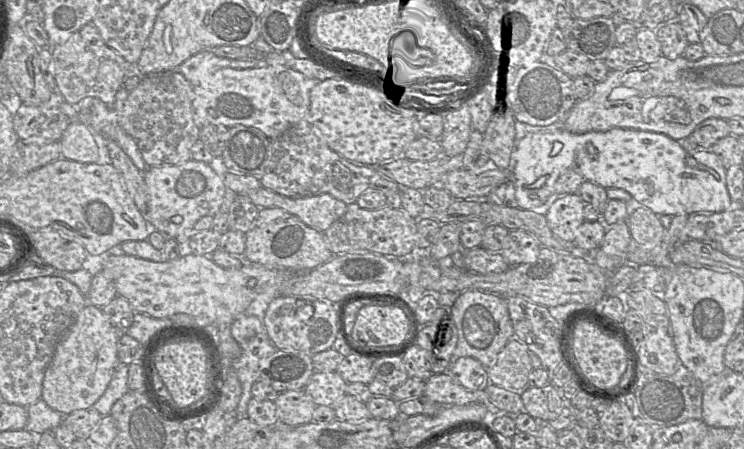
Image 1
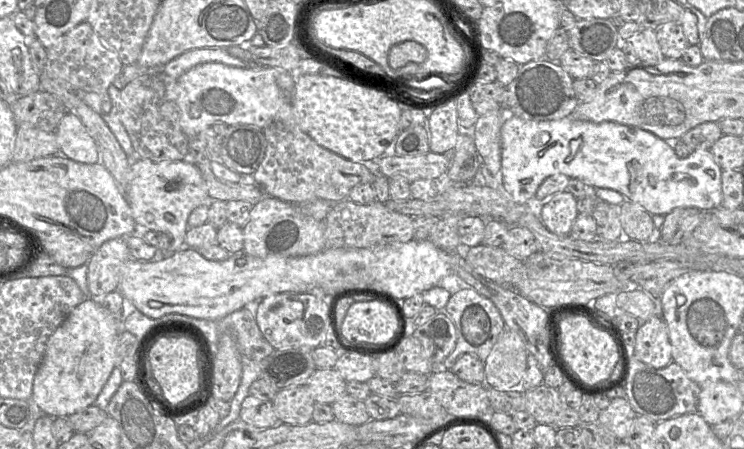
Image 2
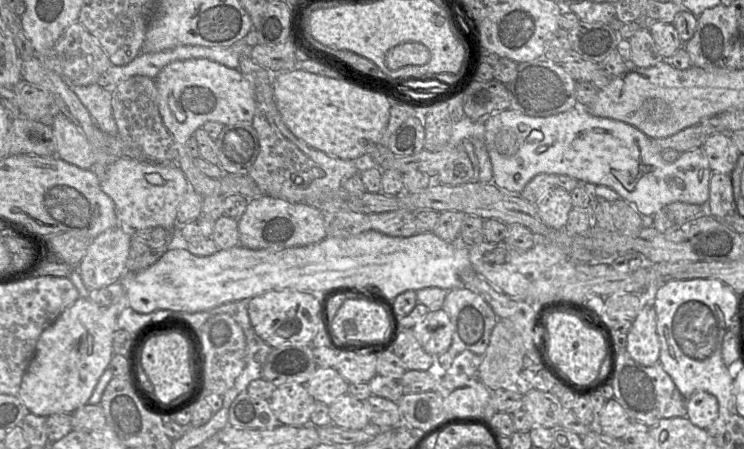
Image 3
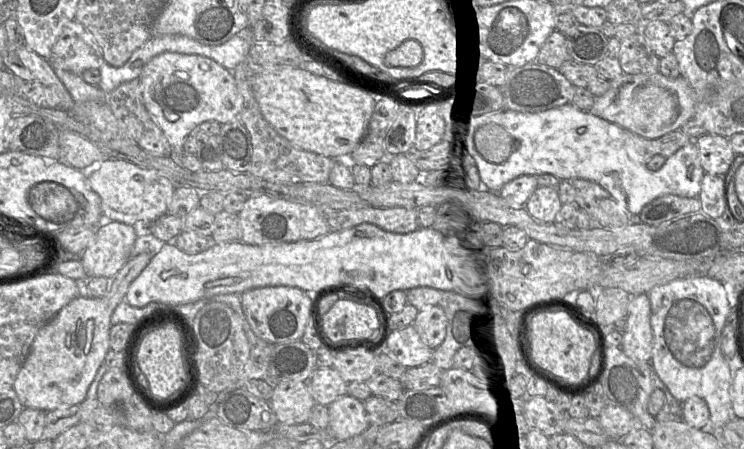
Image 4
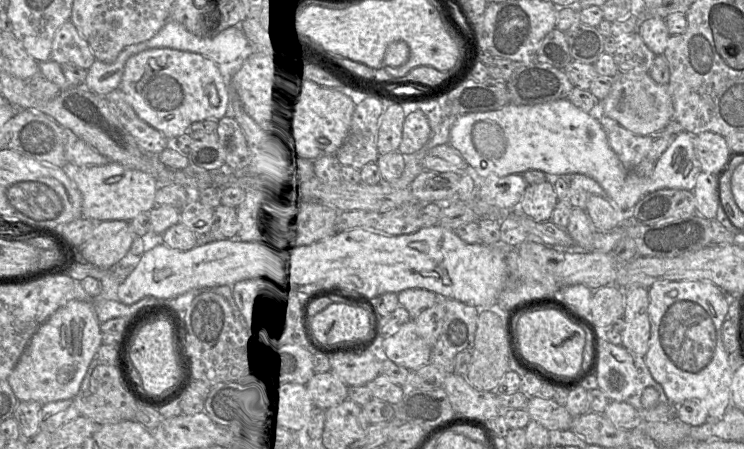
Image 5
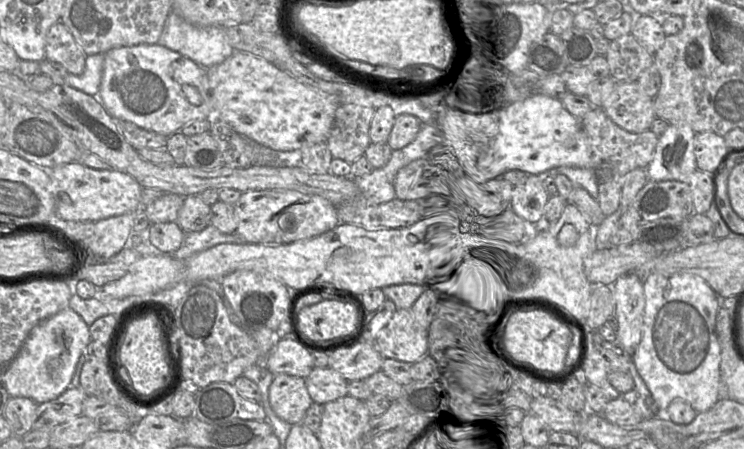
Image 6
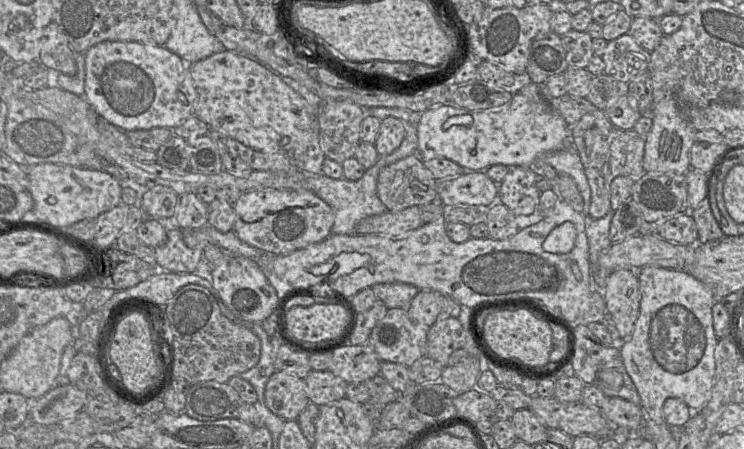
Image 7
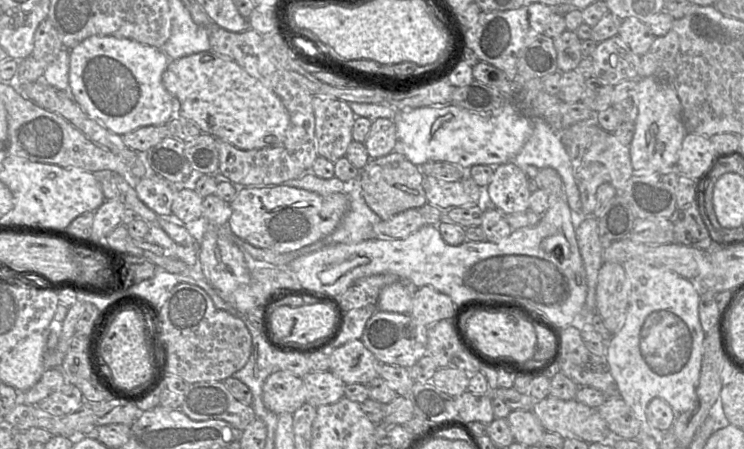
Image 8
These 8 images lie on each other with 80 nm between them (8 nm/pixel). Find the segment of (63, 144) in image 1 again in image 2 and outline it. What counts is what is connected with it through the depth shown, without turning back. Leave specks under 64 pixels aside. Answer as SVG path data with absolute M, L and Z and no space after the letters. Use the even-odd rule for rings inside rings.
M67 113L56 134L59 154L79 163L100 163L97 145L78 116Z

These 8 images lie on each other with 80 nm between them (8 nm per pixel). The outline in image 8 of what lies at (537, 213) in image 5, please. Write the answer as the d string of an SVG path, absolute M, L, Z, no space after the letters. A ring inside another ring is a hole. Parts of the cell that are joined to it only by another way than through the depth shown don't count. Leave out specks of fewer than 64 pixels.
M513 162L494 167L492 180L484 189L485 200L504 214L528 210L531 191L525 172Z

